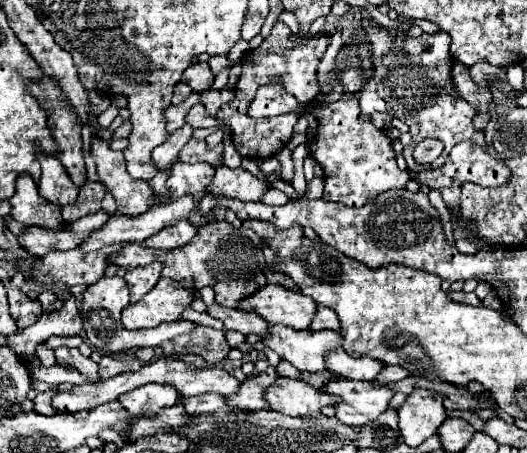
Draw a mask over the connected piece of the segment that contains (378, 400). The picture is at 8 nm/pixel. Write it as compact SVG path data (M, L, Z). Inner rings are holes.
M331 379L323 387L325 393L341 397L335 405L335 417L345 425L365 425L375 421L387 407L393 391L369 381L349 381L349 379Z

